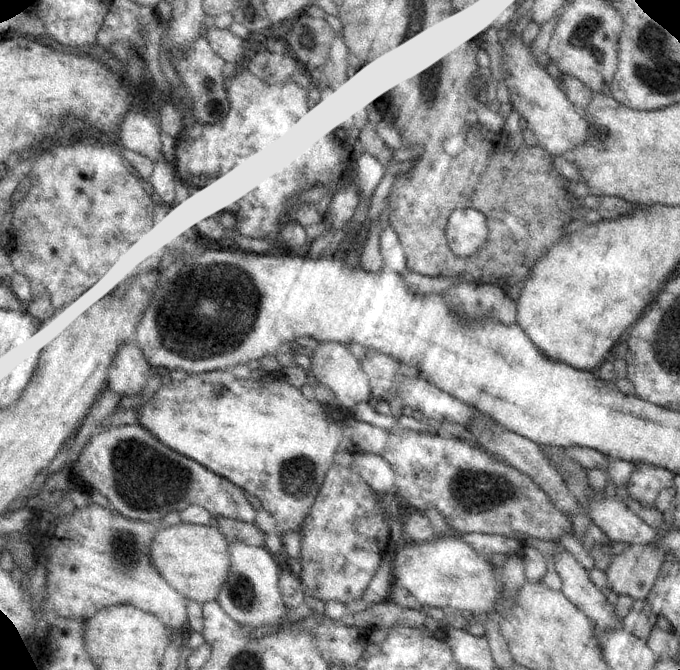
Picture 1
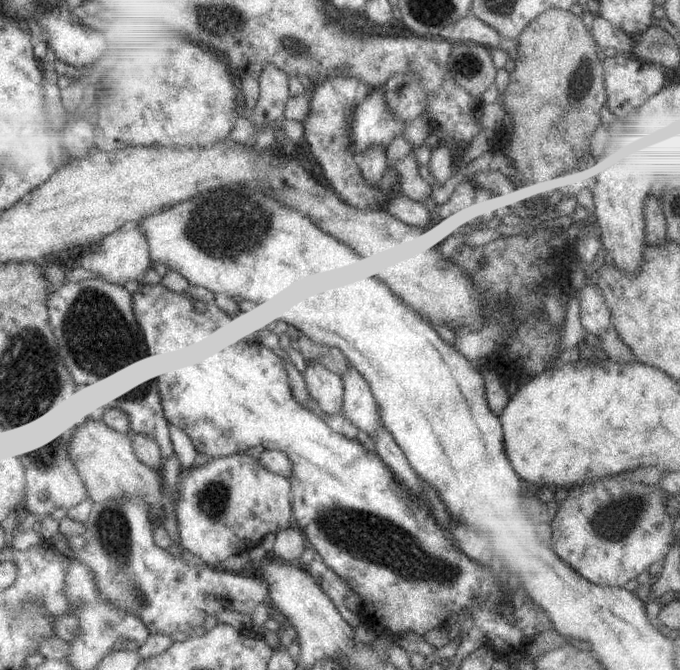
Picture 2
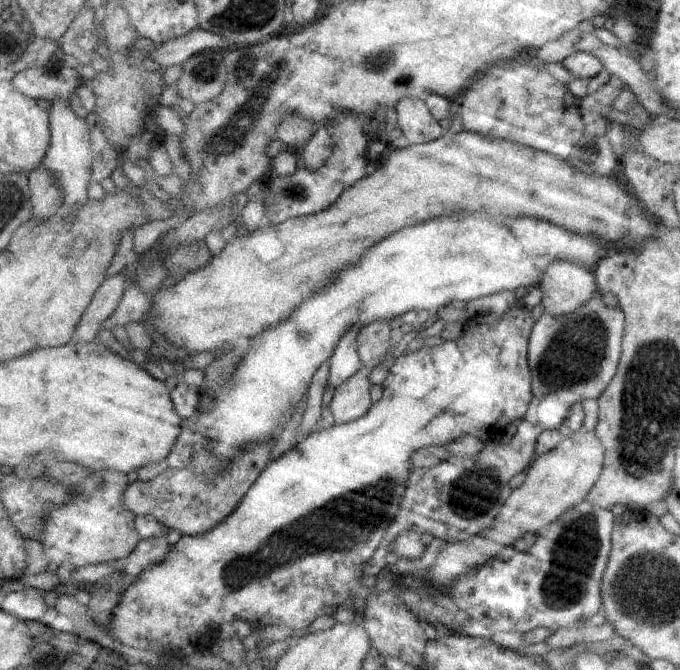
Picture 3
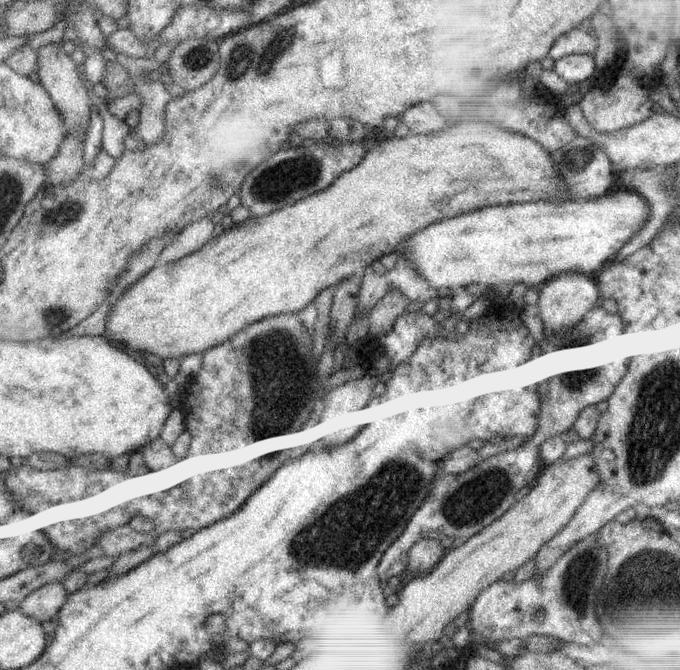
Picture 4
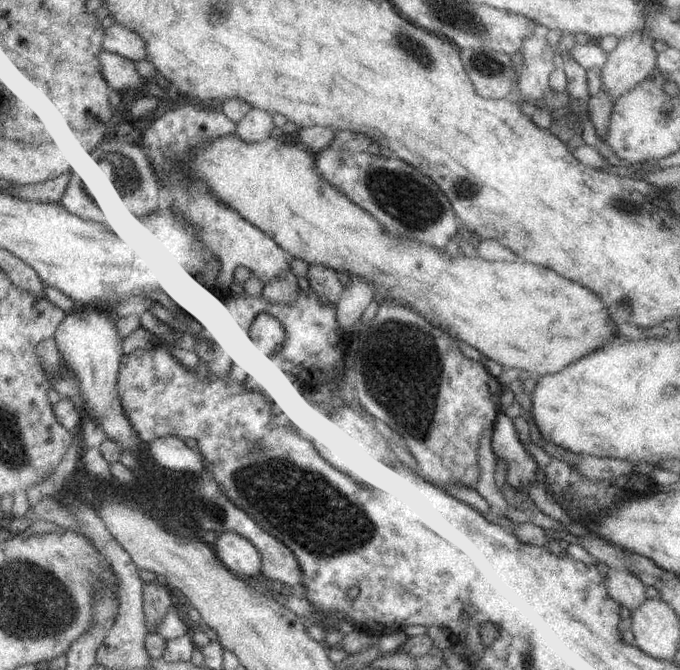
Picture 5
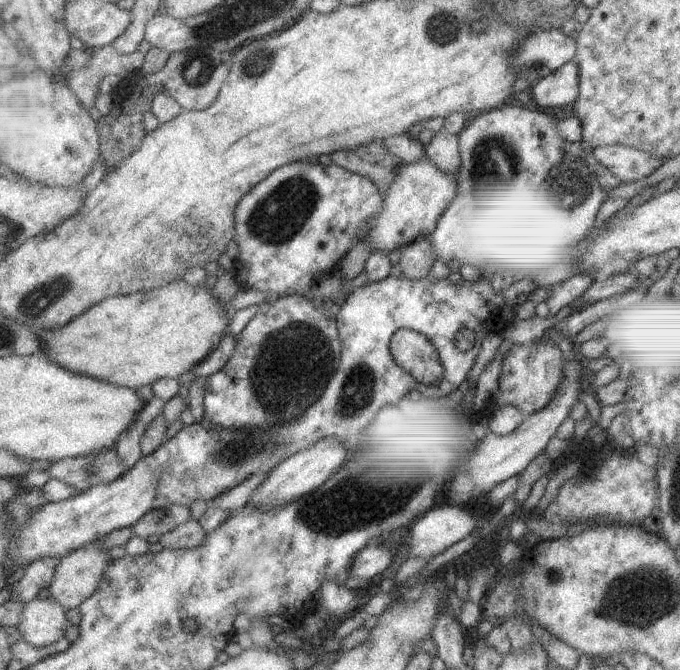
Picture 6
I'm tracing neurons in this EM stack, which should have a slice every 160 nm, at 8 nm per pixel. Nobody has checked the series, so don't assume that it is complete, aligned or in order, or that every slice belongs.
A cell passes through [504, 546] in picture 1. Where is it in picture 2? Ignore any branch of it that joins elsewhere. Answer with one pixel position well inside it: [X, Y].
[334, 589]

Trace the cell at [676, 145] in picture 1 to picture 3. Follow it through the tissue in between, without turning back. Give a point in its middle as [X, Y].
[32, 298]

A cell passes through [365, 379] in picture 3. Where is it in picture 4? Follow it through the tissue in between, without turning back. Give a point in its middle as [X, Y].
[343, 407]

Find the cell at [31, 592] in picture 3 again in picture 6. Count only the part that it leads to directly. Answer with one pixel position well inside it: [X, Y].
[77, 579]

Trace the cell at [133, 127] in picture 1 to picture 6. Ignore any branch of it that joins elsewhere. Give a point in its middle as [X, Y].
[443, 150]

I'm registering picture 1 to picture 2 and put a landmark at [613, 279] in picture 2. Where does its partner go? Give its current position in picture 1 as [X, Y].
[543, 146]

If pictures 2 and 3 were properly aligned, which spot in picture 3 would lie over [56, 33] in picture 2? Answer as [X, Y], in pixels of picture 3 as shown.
[619, 42]

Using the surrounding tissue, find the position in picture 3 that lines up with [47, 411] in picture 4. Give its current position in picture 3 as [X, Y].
[51, 424]

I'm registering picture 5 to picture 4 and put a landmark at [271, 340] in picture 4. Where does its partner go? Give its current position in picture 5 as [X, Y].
[414, 342]

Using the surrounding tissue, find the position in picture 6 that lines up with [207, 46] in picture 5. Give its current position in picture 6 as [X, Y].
[482, 56]

